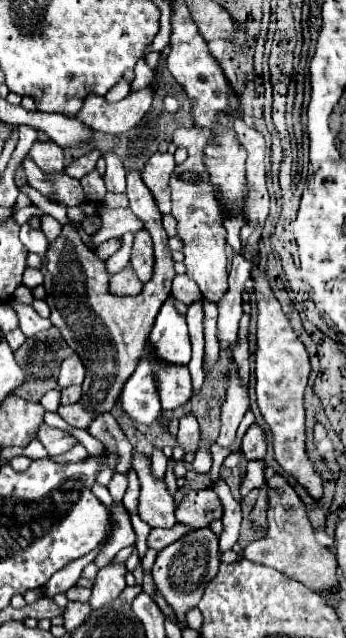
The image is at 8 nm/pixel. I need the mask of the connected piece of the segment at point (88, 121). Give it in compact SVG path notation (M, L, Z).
M152 89L130 91L122 101L108 103L100 95L88 95L82 111L76 115L84 125L104 131L110 135L120 135L136 127L152 107Z

